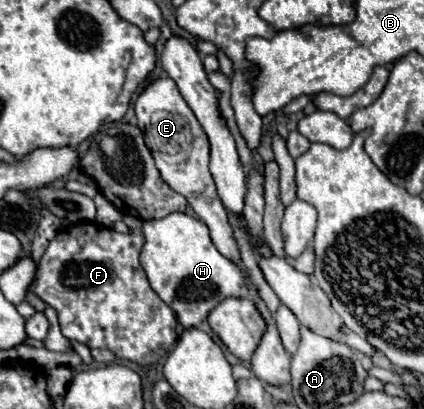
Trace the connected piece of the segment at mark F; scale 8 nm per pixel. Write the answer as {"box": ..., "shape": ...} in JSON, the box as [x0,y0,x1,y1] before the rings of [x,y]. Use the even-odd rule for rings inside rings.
{"box":[30,221,176,365],"shape":[[[88,221],[58,231],[40,259],[38,277],[30,289],[34,289],[44,303],[56,309],[64,337],[70,341],[80,341],[86,347],[106,347],[116,355],[116,359],[128,359],[140,365],[156,363],[176,343],[176,313],[172,313],[172,309],[164,305],[158,293],[150,287],[148,277],[138,261],[142,245],[142,233],[118,233],[110,227]]]}

